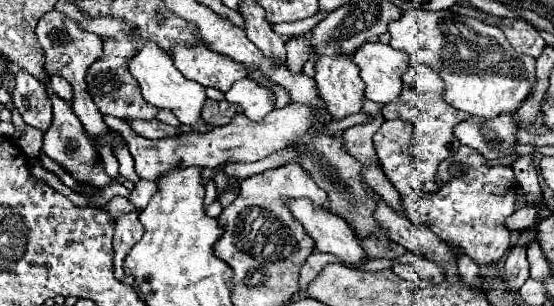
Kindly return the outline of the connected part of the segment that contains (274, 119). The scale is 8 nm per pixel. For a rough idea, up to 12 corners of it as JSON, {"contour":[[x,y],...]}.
{"contour":[[288,103],[262,123],[238,113],[224,127],[168,139],[122,133],[140,179],[182,167],[250,163],[310,127],[310,109]]}

